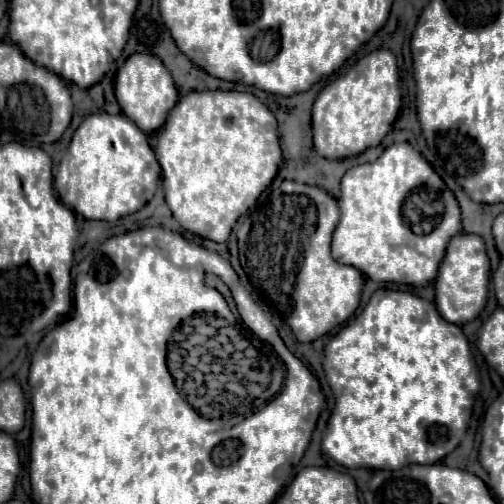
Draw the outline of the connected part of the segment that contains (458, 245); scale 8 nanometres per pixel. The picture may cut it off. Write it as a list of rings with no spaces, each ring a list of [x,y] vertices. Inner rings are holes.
[[[460,233],[452,237],[436,277],[436,307],[440,315],[454,325],[464,325],[476,319],[486,305],[488,281],[490,281],[490,261],[482,237],[468,233]]]

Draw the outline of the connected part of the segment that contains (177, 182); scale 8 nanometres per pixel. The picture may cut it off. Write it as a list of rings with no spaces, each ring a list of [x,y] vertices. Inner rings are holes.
[[[192,91],[176,103],[176,109],[168,115],[168,121],[158,131],[156,159],[162,167],[162,185],[166,191],[166,203],[174,219],[190,233],[204,239],[224,243],[230,235],[230,227],[244,215],[272,183],[282,165],[282,151],[278,139],[278,123],[270,109],[250,93],[238,91]]]

